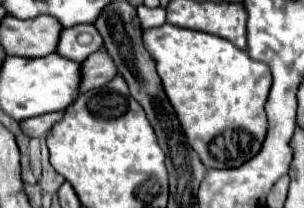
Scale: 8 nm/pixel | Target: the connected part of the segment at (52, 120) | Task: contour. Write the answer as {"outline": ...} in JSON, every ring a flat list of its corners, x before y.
{"outline":[[61,111,45,113,45,115,39,115,39,117,31,117,29,121,21,121,21,131,27,137,43,137,61,117,63,117]]}

